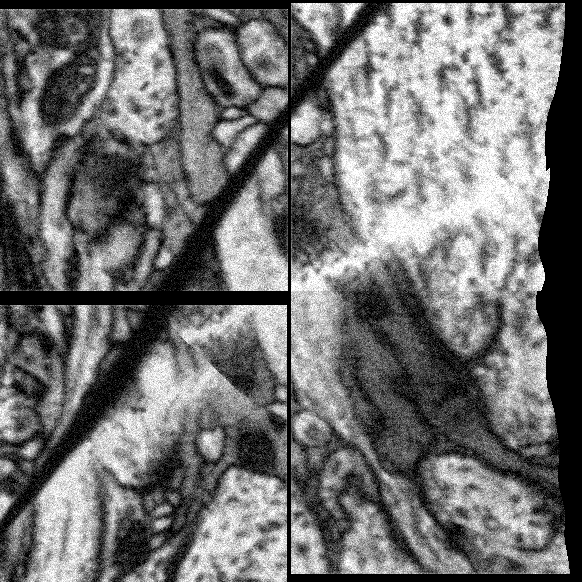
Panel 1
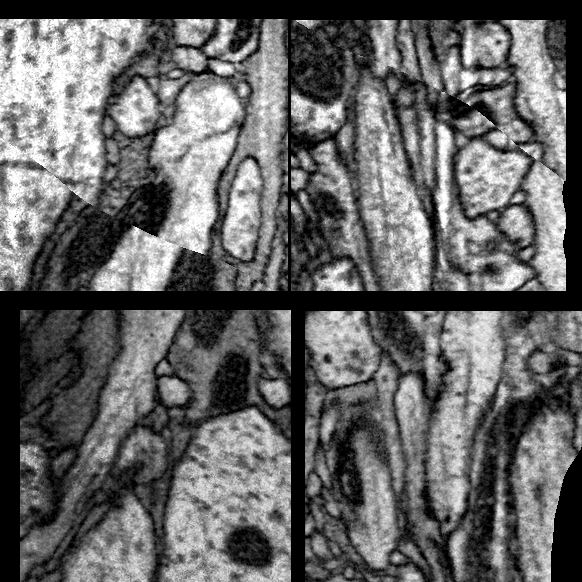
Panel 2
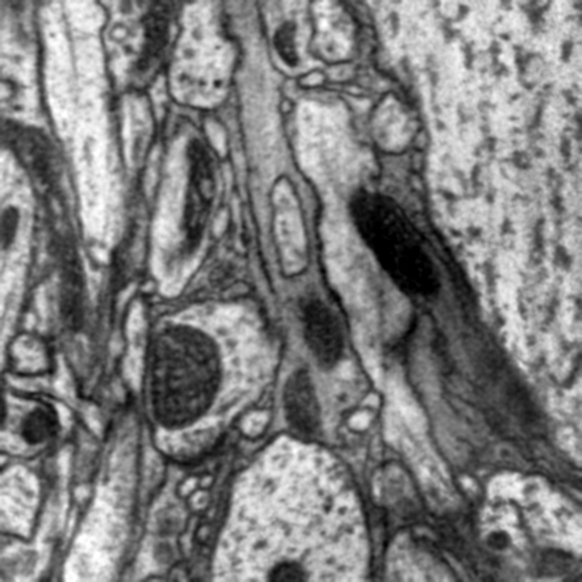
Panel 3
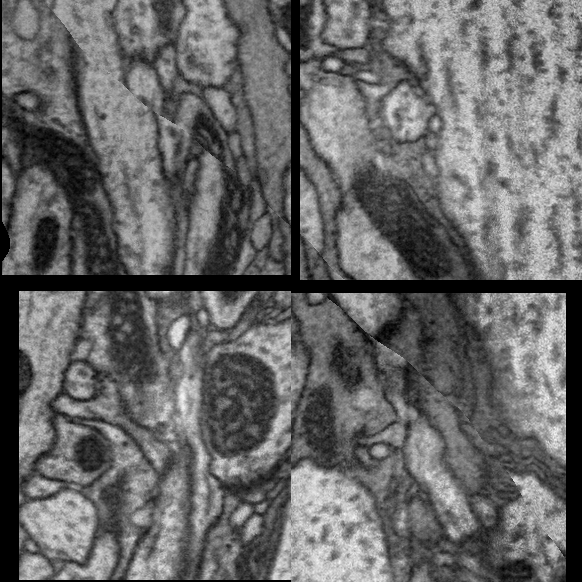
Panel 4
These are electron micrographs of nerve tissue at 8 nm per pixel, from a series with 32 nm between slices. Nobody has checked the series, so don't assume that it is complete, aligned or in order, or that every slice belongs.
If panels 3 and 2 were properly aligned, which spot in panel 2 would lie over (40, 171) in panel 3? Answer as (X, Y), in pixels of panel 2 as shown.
(507, 444)

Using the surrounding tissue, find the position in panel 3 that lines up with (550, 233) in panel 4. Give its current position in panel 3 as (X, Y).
(534, 247)

